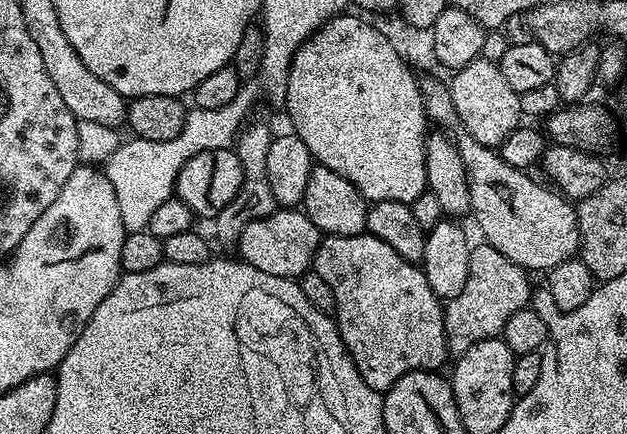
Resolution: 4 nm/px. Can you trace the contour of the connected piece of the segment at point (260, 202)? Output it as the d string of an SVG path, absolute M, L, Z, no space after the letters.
M244 123L243 127L239 129L239 135L233 145L237 158L241 158L241 170L243 171L241 188L237 190L233 202L229 202L229 206L222 208L213 217L215 236L223 244L234 245L238 241L241 230L245 230L245 226L249 222L257 222L277 210L273 190L269 190L269 178L265 170L265 162L269 159L269 146L273 139L273 131L271 132L271 128L267 124L251 123Z

